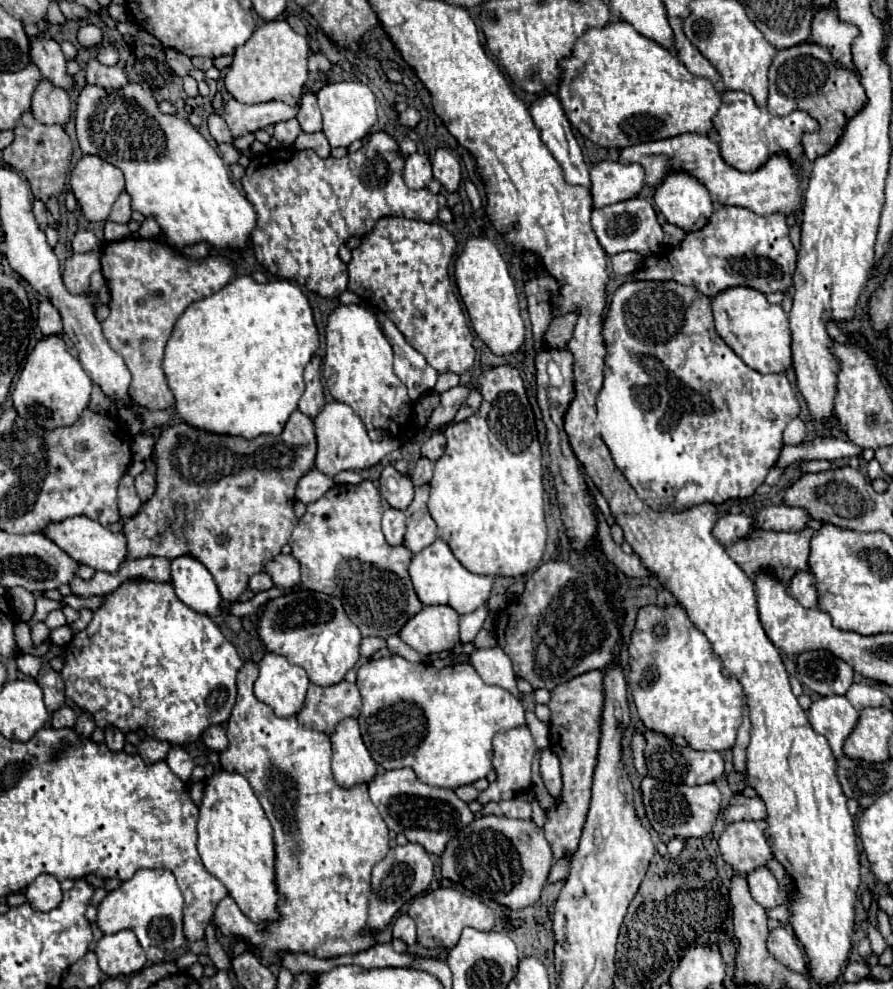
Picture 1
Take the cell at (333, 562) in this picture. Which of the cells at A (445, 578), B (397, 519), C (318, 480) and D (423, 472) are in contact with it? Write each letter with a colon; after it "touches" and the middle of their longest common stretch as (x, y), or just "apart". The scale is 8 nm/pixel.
A: touches (412, 582)
B: touches (384, 534)
C: touches (320, 496)
D: apart

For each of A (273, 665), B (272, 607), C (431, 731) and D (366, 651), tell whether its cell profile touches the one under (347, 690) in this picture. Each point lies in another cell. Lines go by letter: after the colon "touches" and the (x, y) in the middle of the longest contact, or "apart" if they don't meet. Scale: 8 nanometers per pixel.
A: touches (304, 699)
B: touches (326, 685)
C: touches (361, 699)
D: apart

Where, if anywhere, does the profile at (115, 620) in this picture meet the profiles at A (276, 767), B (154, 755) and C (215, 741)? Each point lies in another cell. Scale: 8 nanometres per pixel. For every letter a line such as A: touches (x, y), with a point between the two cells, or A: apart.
A: touches (236, 692)
B: touches (159, 740)
C: touches (211, 725)

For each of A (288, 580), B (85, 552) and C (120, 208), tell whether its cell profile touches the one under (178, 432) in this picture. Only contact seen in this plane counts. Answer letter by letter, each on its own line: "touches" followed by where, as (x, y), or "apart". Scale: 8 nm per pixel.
A: touches (270, 560)
B: touches (127, 544)
C: apart

